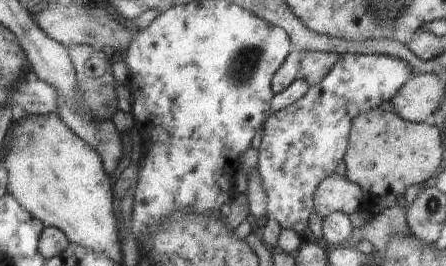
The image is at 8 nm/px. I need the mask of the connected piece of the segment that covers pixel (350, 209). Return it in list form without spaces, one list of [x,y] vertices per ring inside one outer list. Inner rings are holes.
[[[334,173],[327,176],[327,184],[319,188],[319,196],[314,196],[314,204],[319,204],[318,214],[322,218],[338,211],[351,215],[362,208],[364,197],[365,194],[357,184]]]

